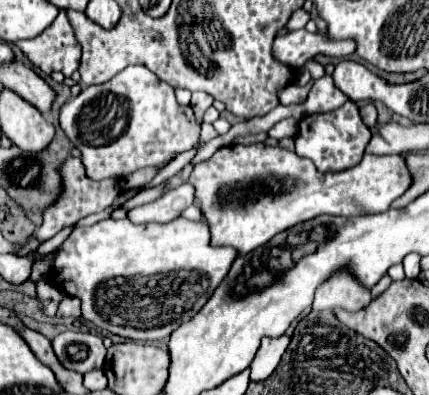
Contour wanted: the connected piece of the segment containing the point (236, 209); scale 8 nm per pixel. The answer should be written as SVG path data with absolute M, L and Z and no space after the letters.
M256 143L248 147L230 145L230 147L218 149L208 161L198 163L194 167L190 175L190 183L196 189L196 205L200 207L202 217L210 227L210 233L212 233L210 243L214 247L234 247L238 255L246 255L254 251L256 247L268 243L274 235L298 223L310 221L318 215L352 217L352 215L362 215L362 213L368 213L368 215L384 213L390 209L390 203L412 185L412 175L402 155L384 155L384 157L364 155L362 161L348 171L322 175L316 169L316 165L312 165L304 157L298 157L292 151Z

